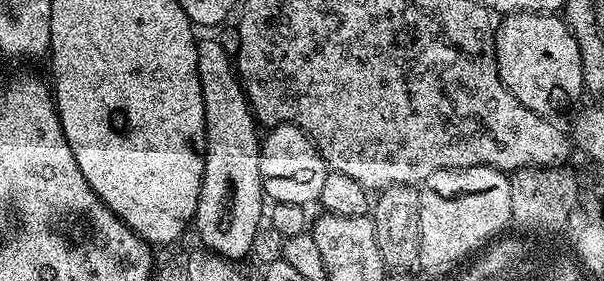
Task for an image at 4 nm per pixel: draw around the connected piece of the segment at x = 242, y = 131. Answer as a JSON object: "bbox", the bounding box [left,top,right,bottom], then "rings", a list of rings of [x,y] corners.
{"bbox":[195,38,267,260],"rings":[[[201,38],[197,43],[197,71],[203,92],[203,108],[205,109],[205,171],[203,184],[199,192],[195,230],[201,237],[200,245],[230,260],[238,260],[253,246],[257,238],[257,229],[263,226],[263,215],[267,210],[267,199],[261,189],[261,173],[259,172],[259,141],[258,123],[245,97],[245,88],[237,76],[234,59],[225,51],[221,42],[213,38]]]}

